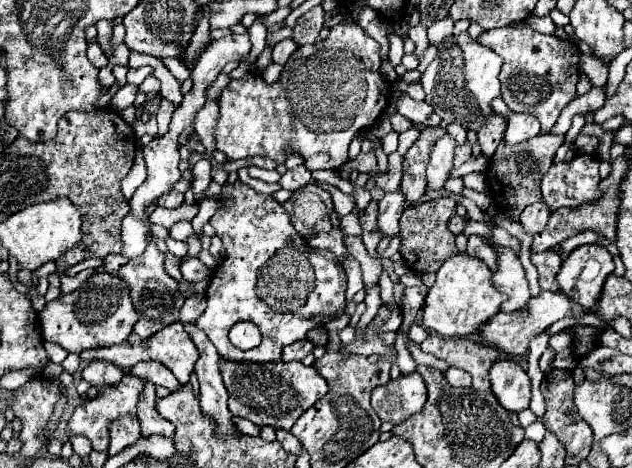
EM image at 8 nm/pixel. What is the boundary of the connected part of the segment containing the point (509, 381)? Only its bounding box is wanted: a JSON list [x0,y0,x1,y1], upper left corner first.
[490,359,530,413]

